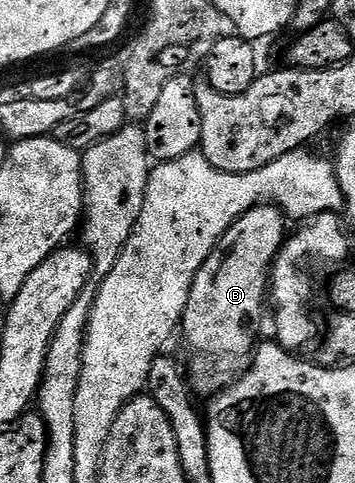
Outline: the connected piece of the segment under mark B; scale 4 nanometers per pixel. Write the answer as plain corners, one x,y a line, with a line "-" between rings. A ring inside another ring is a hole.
256,205
229,225
189,289
181,335
183,331
188,349
195,354
191,367
189,363
189,378
198,390
222,391
232,380
230,373
242,370
255,354
263,298
269,295
269,272
288,234
284,212
278,206
263,206

